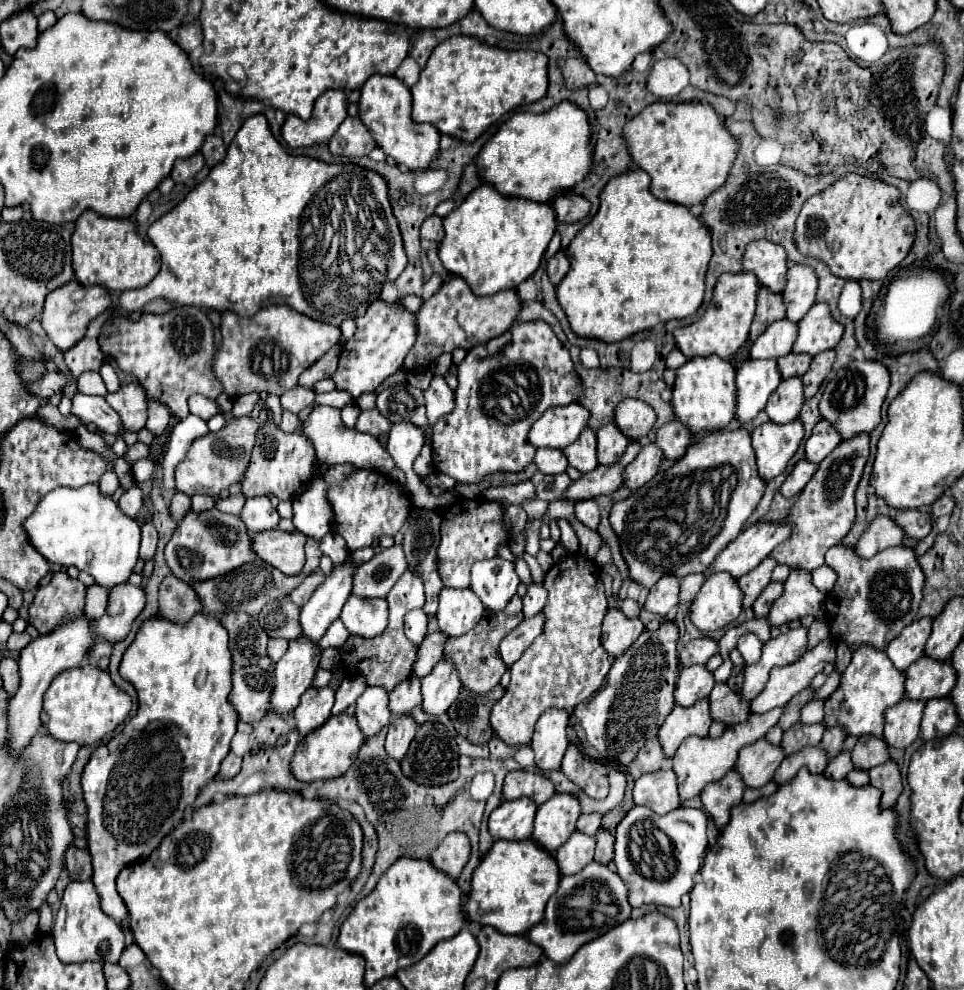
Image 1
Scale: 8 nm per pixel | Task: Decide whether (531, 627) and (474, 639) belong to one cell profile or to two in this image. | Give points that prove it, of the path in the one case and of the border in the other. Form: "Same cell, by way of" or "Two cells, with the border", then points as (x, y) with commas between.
Two cells, with the border (508, 667), (500, 657), (499, 646), (501, 640), (511, 630), (514, 630), (524, 618)

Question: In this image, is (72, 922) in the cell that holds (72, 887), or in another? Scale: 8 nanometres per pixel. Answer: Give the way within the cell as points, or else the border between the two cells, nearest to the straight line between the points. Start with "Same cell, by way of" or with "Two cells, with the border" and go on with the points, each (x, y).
Same cell, by way of (78, 905)

